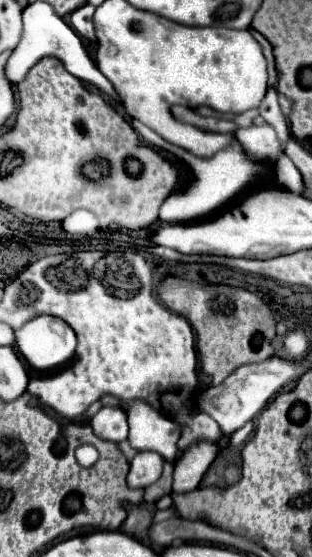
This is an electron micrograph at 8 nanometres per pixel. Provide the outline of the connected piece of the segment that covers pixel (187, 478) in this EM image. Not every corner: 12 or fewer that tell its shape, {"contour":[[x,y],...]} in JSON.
{"contour":[[209,441],[191,445],[175,463],[173,491],[197,489],[217,455]]}

